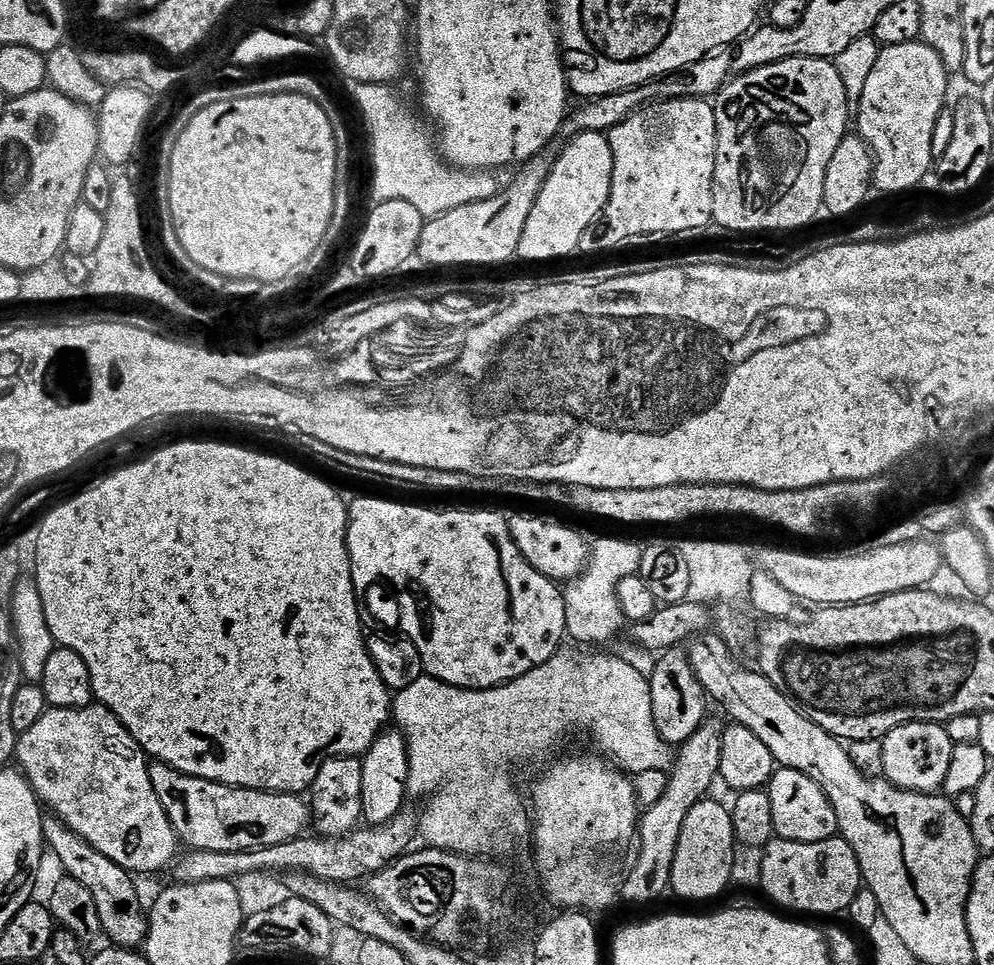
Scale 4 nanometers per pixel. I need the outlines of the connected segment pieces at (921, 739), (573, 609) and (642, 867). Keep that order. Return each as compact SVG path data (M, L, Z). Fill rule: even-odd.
M903 724L882 737L883 779L907 792L939 793L952 761L954 739L943 724Z
M608 536L605 540L600 540L595 545L591 545L588 553L588 563L585 564L583 572L574 580L567 581L563 589L564 605L566 606L566 636L569 641L580 646L604 646L607 640L612 640L620 632L620 627L626 624L624 615L618 606L616 596L616 584L622 582L622 578L630 578L640 571L642 562L641 545L631 544L628 540L615 540Z
M708 718L705 719L700 729L685 744L679 745L678 751L674 756L674 763L666 776L662 798L658 802L655 802L654 805L645 807L642 815L639 817L634 841L634 859L631 861L630 871L623 877L620 885L620 900L623 903L652 904L663 892L667 893L669 891L672 883L674 854L678 850L678 838L682 834L682 822L686 818L686 814L690 814L692 807L711 793L708 791L711 790L712 783L717 783L718 780L720 754L722 752L720 742L721 731L722 724L719 724L716 720L712 720L712 718Z

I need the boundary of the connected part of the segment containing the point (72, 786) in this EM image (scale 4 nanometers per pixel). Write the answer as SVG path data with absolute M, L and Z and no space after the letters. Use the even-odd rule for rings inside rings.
M94 702L88 708L49 707L48 711L42 714L42 718L38 718L38 722L34 722L34 726L30 726L30 730L19 733L14 760L34 790L34 794L39 798L41 805L49 813L59 816L67 828L74 834L78 834L78 838L82 838L90 846L94 846L94 850L98 850L98 854L106 854L106 858L110 858L110 862L122 866L130 874L137 874L136 872L160 872L164 867L165 871L177 859L182 844L166 810L162 810L162 802L158 802L158 794L154 794L154 782L150 782L148 773L149 757L140 749L140 743L126 730L126 726L122 726L119 718L103 704Z

